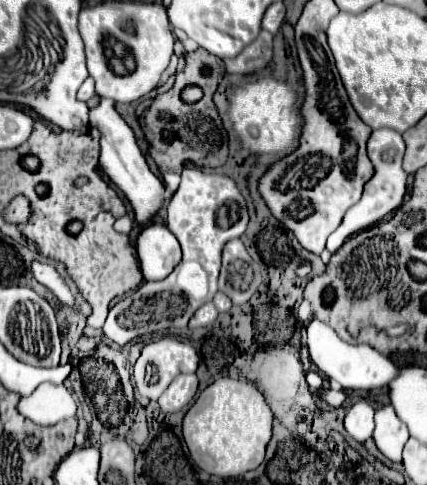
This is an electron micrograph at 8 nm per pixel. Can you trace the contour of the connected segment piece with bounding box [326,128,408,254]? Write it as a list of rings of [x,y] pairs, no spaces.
[[[380,128],[380,130],[372,130],[370,140],[368,140],[368,158],[372,160],[374,166],[374,176],[366,182],[364,186],[364,194],[360,198],[358,204],[354,204],[342,224],[328,236],[328,244],[326,250],[330,254],[334,254],[348,236],[352,236],[354,232],[360,232],[368,226],[372,226],[374,222],[382,220],[388,212],[392,212],[394,208],[398,208],[402,204],[403,198],[407,192],[407,178],[408,174],[402,168],[402,156],[404,156],[404,140],[398,132],[390,130],[390,128]]]

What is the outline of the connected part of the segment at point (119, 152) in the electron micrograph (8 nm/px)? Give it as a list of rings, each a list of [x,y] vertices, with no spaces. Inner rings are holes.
[[[100,98],[98,106],[90,108],[90,126],[100,130],[100,160],[98,166],[102,172],[110,178],[110,182],[126,196],[134,210],[134,218],[140,226],[146,226],[158,216],[158,212],[164,206],[164,184],[158,176],[152,174],[152,170],[146,164],[146,158],[136,142],[136,136],[132,128],[126,124],[126,120],[118,114],[114,100]]]

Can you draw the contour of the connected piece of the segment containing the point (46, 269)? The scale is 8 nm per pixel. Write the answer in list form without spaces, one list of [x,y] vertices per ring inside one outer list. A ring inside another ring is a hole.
[[[32,260],[30,262],[30,270],[32,270],[32,276],[44,284],[62,305],[67,305],[75,309],[75,300],[70,292],[70,288],[66,286],[64,278],[58,274],[58,270],[52,266],[52,264],[46,264],[46,262],[38,262],[38,260]]]

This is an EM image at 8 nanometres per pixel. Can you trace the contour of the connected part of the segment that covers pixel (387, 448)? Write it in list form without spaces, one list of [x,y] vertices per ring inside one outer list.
[[[382,406],[376,410],[376,428],[374,428],[374,442],[378,450],[392,462],[402,462],[402,448],[408,440],[406,424],[396,416],[394,408]]]

